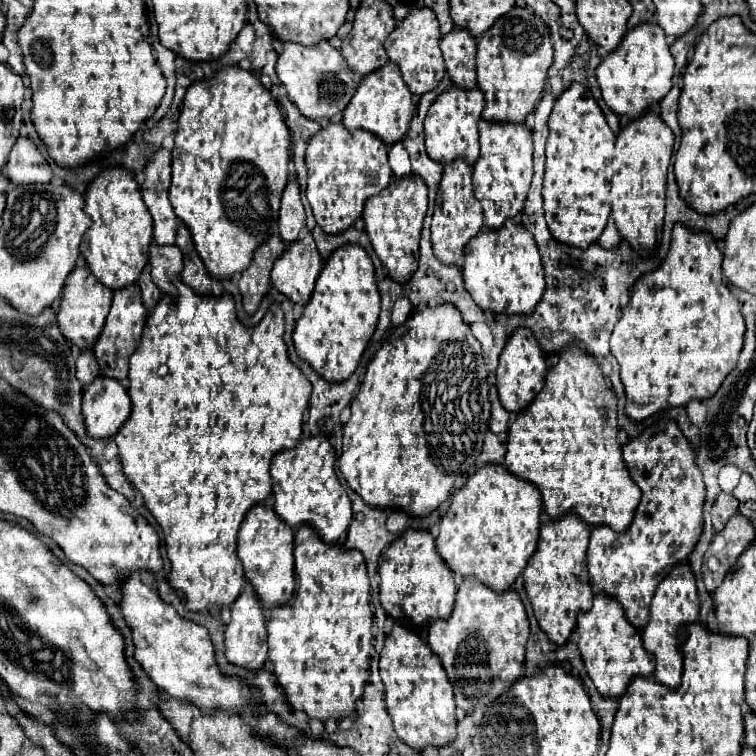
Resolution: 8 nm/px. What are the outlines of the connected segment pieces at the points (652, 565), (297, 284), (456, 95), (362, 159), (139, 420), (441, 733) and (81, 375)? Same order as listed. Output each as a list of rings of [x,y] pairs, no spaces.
[[[657,421],[655,425],[647,427],[637,439],[631,439],[623,447],[623,459],[629,469],[631,479],[639,485],[643,497],[635,511],[635,519],[625,533],[615,533],[609,527],[595,527],[591,529],[589,549],[587,549],[587,567],[589,567],[589,581],[593,593],[605,593],[617,599],[625,611],[629,623],[637,629],[647,625],[647,615],[651,607],[651,599],[655,595],[655,587],[661,583],[665,575],[671,573],[671,567],[685,563],[689,553],[693,551],[699,535],[703,531],[703,503],[705,503],[705,485],[701,471],[695,463],[695,453],[677,427],[675,421]]]
[[[311,235],[291,243],[271,271],[271,285],[289,301],[305,305],[315,289],[315,279],[321,273],[321,255],[317,253]]]
[[[453,87],[439,95],[439,99],[431,105],[427,119],[425,119],[425,145],[427,155],[435,159],[437,163],[451,163],[455,159],[461,159],[469,165],[479,159],[479,135],[477,135],[477,123],[481,119],[481,111],[485,107],[485,97],[479,89],[459,89]]]
[[[331,123],[309,141],[305,163],[307,201],[319,227],[331,235],[347,231],[347,227],[351,227],[361,217],[367,199],[383,191],[393,177],[387,161],[387,145],[369,131],[347,131],[341,123]]]
[[[179,279],[175,281],[175,287],[179,291],[177,305],[167,303],[167,299],[161,299],[155,311],[149,315],[147,325],[143,329],[143,337],[135,353],[131,355],[131,367],[129,367],[129,397],[133,403],[133,411],[127,419],[127,423],[119,429],[115,435],[115,443],[119,447],[119,459],[123,465],[123,473],[129,477],[133,487],[143,495],[143,501],[151,515],[157,519],[165,533],[165,543],[167,543],[167,555],[171,561],[171,571],[167,575],[169,585],[175,591],[181,591],[185,597],[185,607],[189,611],[215,611],[223,607],[231,607],[231,603],[239,597],[245,577],[243,577],[243,565],[237,557],[237,533],[239,525],[245,519],[247,511],[261,501],[265,501],[271,495],[271,475],[269,475],[269,465],[271,459],[285,451],[285,449],[295,449],[301,437],[301,425],[303,425],[303,413],[309,407],[309,397],[311,397],[311,383],[305,379],[305,375],[289,361],[287,357],[287,347],[283,341],[283,311],[279,305],[273,305],[263,321],[247,329],[239,323],[235,315],[235,303],[231,295],[221,295],[221,297],[203,297],[191,291],[191,287],[185,287]]]
[[[399,623],[393,625],[393,631],[389,633],[381,651],[379,671],[385,685],[387,711],[395,723],[397,737],[405,745],[423,751],[427,745],[445,747],[457,737],[453,687],[429,645],[421,641],[411,629]]]
[[[83,351],[77,359],[77,379],[83,387],[91,385],[99,377],[99,365],[93,357],[93,351]]]

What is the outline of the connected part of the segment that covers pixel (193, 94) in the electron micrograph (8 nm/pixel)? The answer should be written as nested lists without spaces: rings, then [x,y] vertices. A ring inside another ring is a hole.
[[[237,65],[225,67],[209,85],[203,87],[199,81],[187,89],[177,119],[169,201],[175,215],[191,231],[195,249],[211,277],[231,279],[235,273],[243,273],[249,267],[255,249],[271,235],[279,233],[279,201],[289,179],[289,145],[291,135],[285,115],[255,73]]]

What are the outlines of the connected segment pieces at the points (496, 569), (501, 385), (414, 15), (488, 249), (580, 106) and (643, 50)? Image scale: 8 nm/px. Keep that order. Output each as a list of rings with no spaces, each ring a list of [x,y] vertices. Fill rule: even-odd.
[[[485,465],[469,477],[463,489],[453,493],[451,507],[439,523],[437,553],[453,573],[475,577],[503,593],[523,573],[537,549],[541,511],[539,491],[531,483],[515,479],[503,465]]]
[[[517,329],[501,357],[499,357],[499,367],[497,367],[497,389],[499,389],[499,399],[501,405],[509,411],[509,413],[519,413],[523,411],[523,407],[527,407],[527,403],[531,403],[531,399],[535,399],[535,395],[543,389],[543,379],[547,373],[547,363],[545,363],[545,355],[537,343],[537,339],[531,335],[529,329]]]
[[[427,7],[411,11],[411,15],[407,15],[407,19],[403,19],[395,27],[395,31],[391,31],[391,35],[387,37],[385,51],[387,51],[389,59],[399,65],[403,79],[413,95],[425,95],[427,91],[433,91],[445,77],[439,41],[441,41],[439,21],[435,19],[435,13]]]
[[[513,219],[501,229],[485,229],[465,247],[463,281],[473,301],[491,313],[531,315],[545,291],[545,275],[541,257],[531,233]]]
[[[573,83],[557,101],[549,119],[545,161],[545,219],[551,235],[571,247],[587,249],[603,233],[611,217],[611,183],[615,135],[587,87]]]
[[[643,23],[623,37],[621,45],[601,61],[595,73],[607,107],[619,117],[625,115],[629,119],[637,119],[671,91],[673,69],[675,61],[669,53],[663,29],[657,23]]]

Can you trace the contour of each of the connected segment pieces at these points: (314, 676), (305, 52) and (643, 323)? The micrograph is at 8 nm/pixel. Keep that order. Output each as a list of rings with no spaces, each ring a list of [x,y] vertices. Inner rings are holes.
[[[303,525],[295,533],[295,581],[297,581],[297,589],[295,589],[291,603],[273,609],[269,613],[269,620],[267,621],[268,657],[273,663],[273,673],[277,677],[279,687],[283,687],[287,703],[293,709],[305,711],[309,719],[319,719],[321,723],[325,723],[327,719],[335,719],[335,721],[347,719],[357,711],[357,701],[363,697],[365,685],[369,683],[369,661],[375,653],[375,649],[373,649],[373,619],[371,619],[371,609],[369,609],[369,579],[367,579],[365,559],[359,551],[343,551],[341,547],[325,545],[309,525]]]
[[[321,41],[313,47],[303,47],[299,43],[283,43],[283,53],[277,59],[277,75],[279,81],[285,85],[287,97],[299,109],[299,113],[315,121],[339,115],[355,95],[361,81],[361,75],[353,73],[347,67],[341,51],[333,49],[329,41]]]
[[[675,225],[671,249],[663,265],[633,285],[631,301],[611,333],[611,353],[621,369],[627,395],[625,413],[631,421],[639,423],[669,407],[685,407],[691,399],[709,399],[735,369],[743,349],[745,321],[737,299],[723,283],[721,259],[723,255],[709,233],[691,233],[683,225]]]

